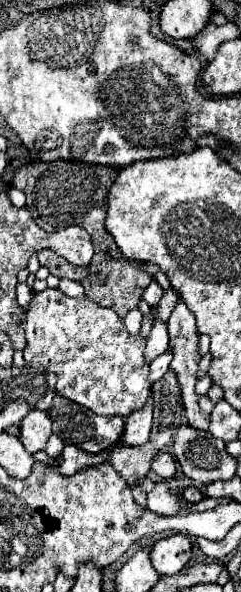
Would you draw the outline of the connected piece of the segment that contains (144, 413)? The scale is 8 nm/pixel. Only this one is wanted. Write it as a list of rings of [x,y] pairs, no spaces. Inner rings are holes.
[[[149,397],[143,409],[137,409],[125,419],[125,433],[121,441],[125,445],[145,445],[151,433],[151,425],[153,425],[153,397]]]

